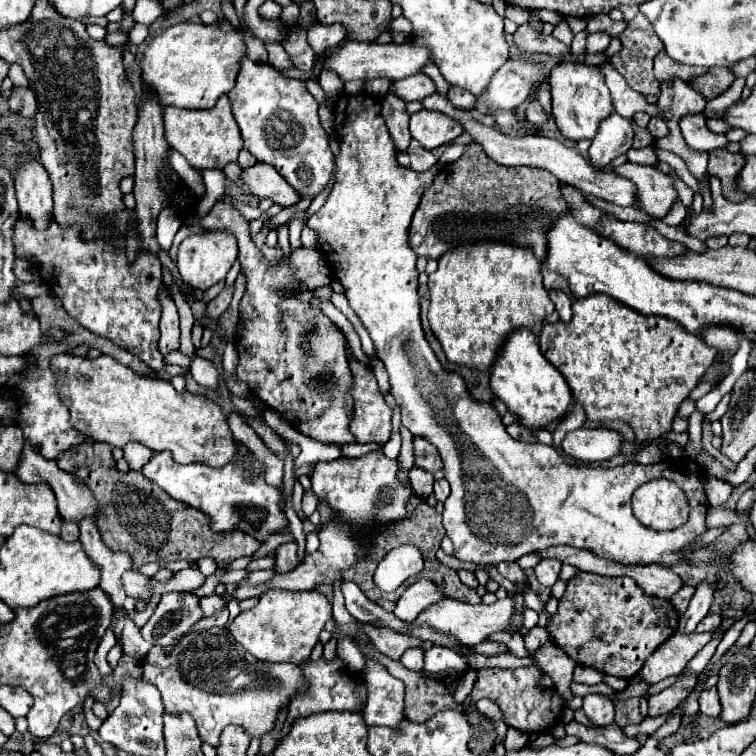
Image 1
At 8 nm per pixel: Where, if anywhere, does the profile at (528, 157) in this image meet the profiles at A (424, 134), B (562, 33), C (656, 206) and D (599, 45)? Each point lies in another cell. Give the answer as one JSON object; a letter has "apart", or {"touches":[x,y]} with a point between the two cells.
{"A":{"touches":[447,116]},"B":"apart","C":{"touches":[629,180]},"D":"apart"}

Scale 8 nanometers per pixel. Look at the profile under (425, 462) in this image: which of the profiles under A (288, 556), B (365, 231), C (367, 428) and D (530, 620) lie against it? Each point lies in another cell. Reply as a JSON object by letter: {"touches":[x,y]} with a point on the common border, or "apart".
{"A":"apart","B":{"touches":[434,445]},"C":"apart","D":"apart"}

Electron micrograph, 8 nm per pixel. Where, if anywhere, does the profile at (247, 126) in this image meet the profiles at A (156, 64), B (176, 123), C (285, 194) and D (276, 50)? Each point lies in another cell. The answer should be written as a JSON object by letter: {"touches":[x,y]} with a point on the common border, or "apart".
{"A":{"touches":[237,74]},"B":{"touches":[235,120]},"C":{"touches":[282,176]},"D":{"touches":[273,66]}}

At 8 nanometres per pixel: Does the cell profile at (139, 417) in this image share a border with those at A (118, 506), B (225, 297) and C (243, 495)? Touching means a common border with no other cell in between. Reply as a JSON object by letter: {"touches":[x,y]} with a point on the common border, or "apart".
{"A":{"touches":[102,442]},"B":"apart","C":{"touches":[193,462]}}

